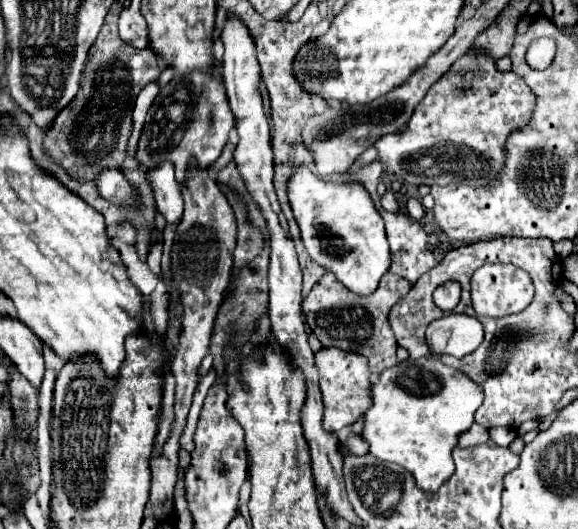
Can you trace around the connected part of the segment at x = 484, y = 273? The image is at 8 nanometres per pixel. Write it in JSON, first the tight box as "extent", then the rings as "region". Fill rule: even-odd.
{"extent":[472,262,534,318],"region":[[[500,262],[486,264],[480,270],[476,270],[472,276],[472,304],[476,314],[480,316],[502,318],[508,314],[518,314],[528,306],[532,298],[534,298],[534,286],[532,286],[530,274],[522,272],[522,268],[518,266],[500,264]]]}

